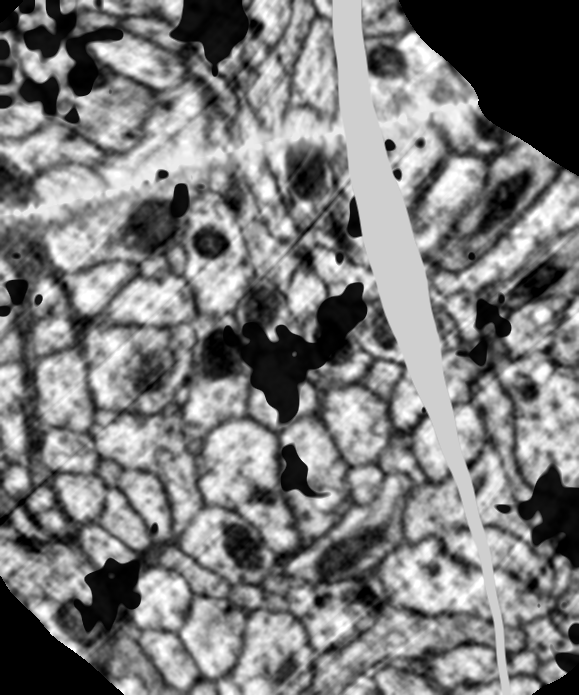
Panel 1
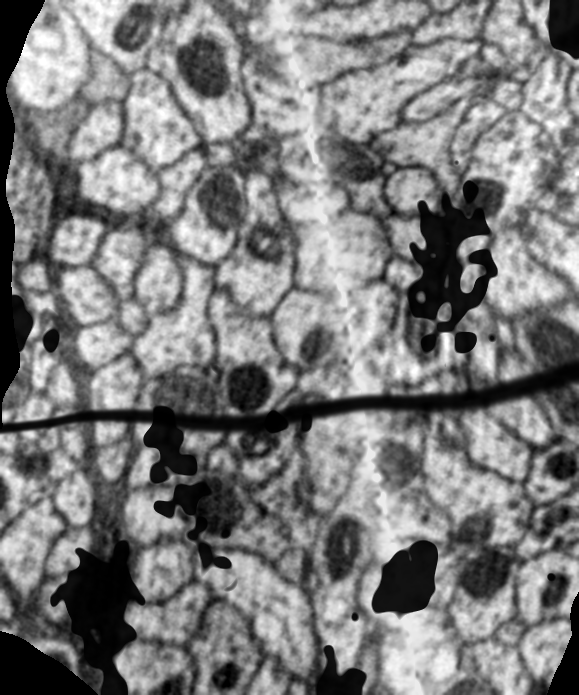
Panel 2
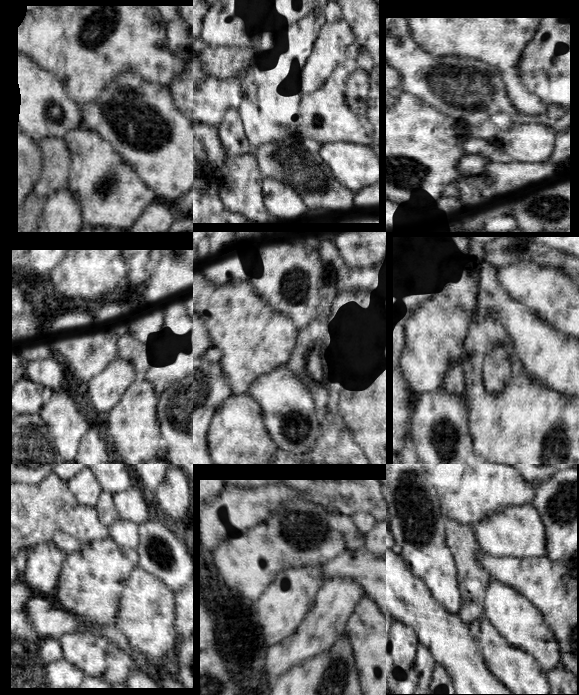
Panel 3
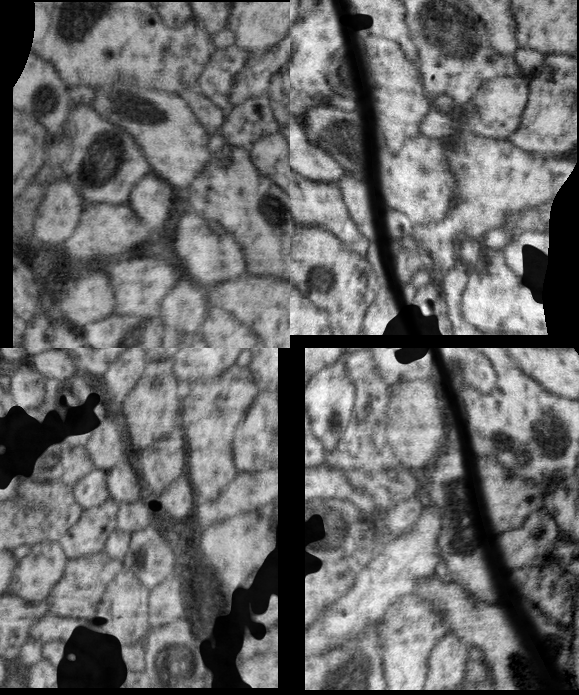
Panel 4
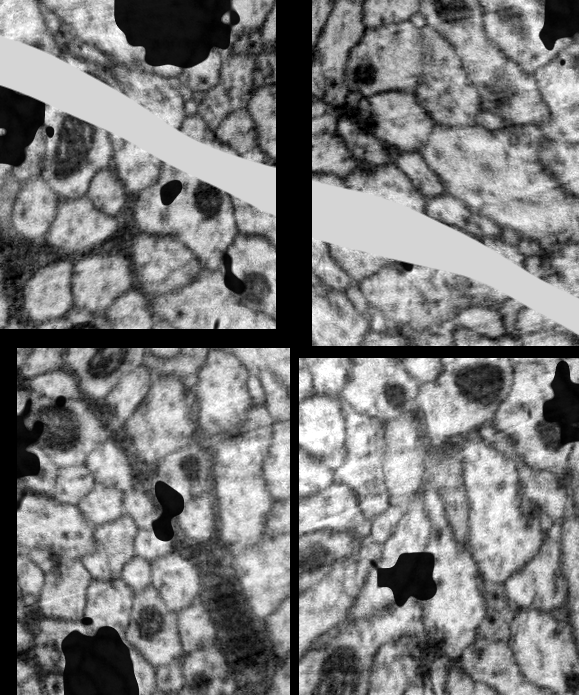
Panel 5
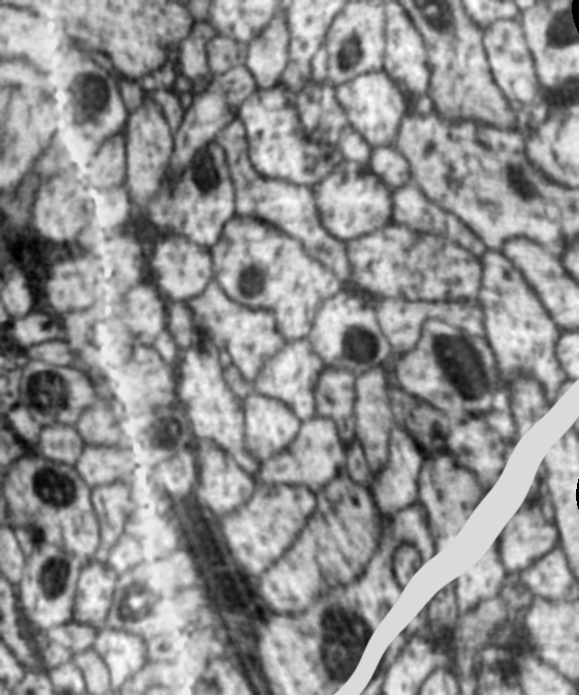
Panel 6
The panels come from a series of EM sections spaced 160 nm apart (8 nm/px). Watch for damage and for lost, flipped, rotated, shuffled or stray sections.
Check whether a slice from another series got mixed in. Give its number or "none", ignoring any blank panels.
none

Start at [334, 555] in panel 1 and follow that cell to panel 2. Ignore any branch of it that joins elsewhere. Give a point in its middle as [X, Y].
[355, 167]

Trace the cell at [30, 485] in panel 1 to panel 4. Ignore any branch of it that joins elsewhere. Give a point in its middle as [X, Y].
[28, 386]

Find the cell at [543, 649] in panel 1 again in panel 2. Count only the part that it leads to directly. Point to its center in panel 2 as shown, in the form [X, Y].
[466, 22]

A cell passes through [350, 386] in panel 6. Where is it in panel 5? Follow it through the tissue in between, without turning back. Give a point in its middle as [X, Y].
[364, 471]

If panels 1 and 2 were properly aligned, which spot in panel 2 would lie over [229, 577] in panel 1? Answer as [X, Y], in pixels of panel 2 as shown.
[196, 178]

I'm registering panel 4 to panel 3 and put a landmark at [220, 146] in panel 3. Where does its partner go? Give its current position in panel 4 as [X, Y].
[241, 131]

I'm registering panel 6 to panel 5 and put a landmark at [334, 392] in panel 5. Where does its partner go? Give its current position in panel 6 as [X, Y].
[302, 343]

